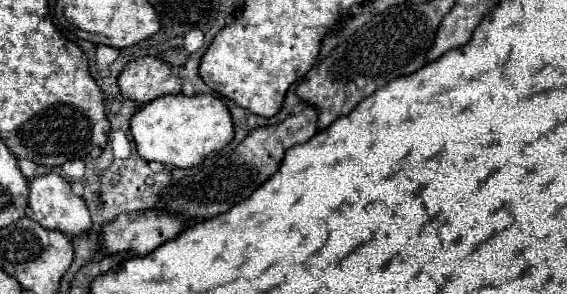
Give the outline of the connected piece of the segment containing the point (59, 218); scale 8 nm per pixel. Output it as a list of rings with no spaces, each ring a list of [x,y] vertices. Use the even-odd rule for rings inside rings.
[[[46,174],[46,176],[34,178],[30,182],[30,200],[28,200],[26,216],[36,220],[46,230],[60,230],[68,238],[82,236],[86,232],[90,232],[90,228],[92,228],[92,220],[90,220],[86,202],[80,196],[72,194],[70,184],[58,174]]]

